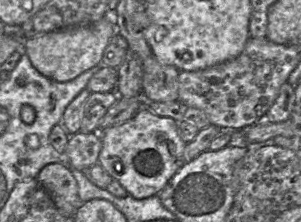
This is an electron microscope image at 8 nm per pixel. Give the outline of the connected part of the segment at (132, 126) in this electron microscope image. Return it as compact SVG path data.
M141 108L133 118L121 125L100 131L100 137L102 148L98 163L135 199L156 195L185 163L183 152L186 143L179 136L177 121L170 117L158 116L149 108Z

